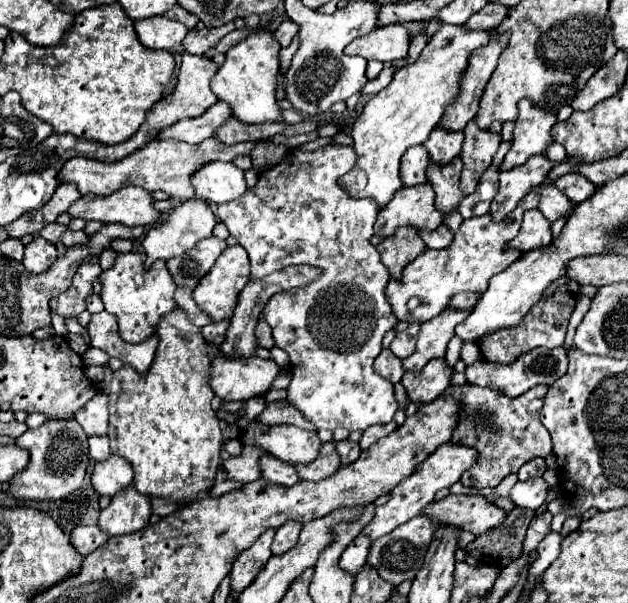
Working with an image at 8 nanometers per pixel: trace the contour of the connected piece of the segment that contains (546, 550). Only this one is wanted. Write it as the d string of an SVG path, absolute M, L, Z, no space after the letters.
M555 532L547 534L547 536L541 540L541 544L537 546L539 556L537 556L537 560L531 564L531 568L529 568L529 578L527 578L527 584L529 584L529 586L535 586L535 576L541 576L541 574L551 566L551 562L559 556L561 540L563 540L563 536L561 536L561 534L555 534Z

